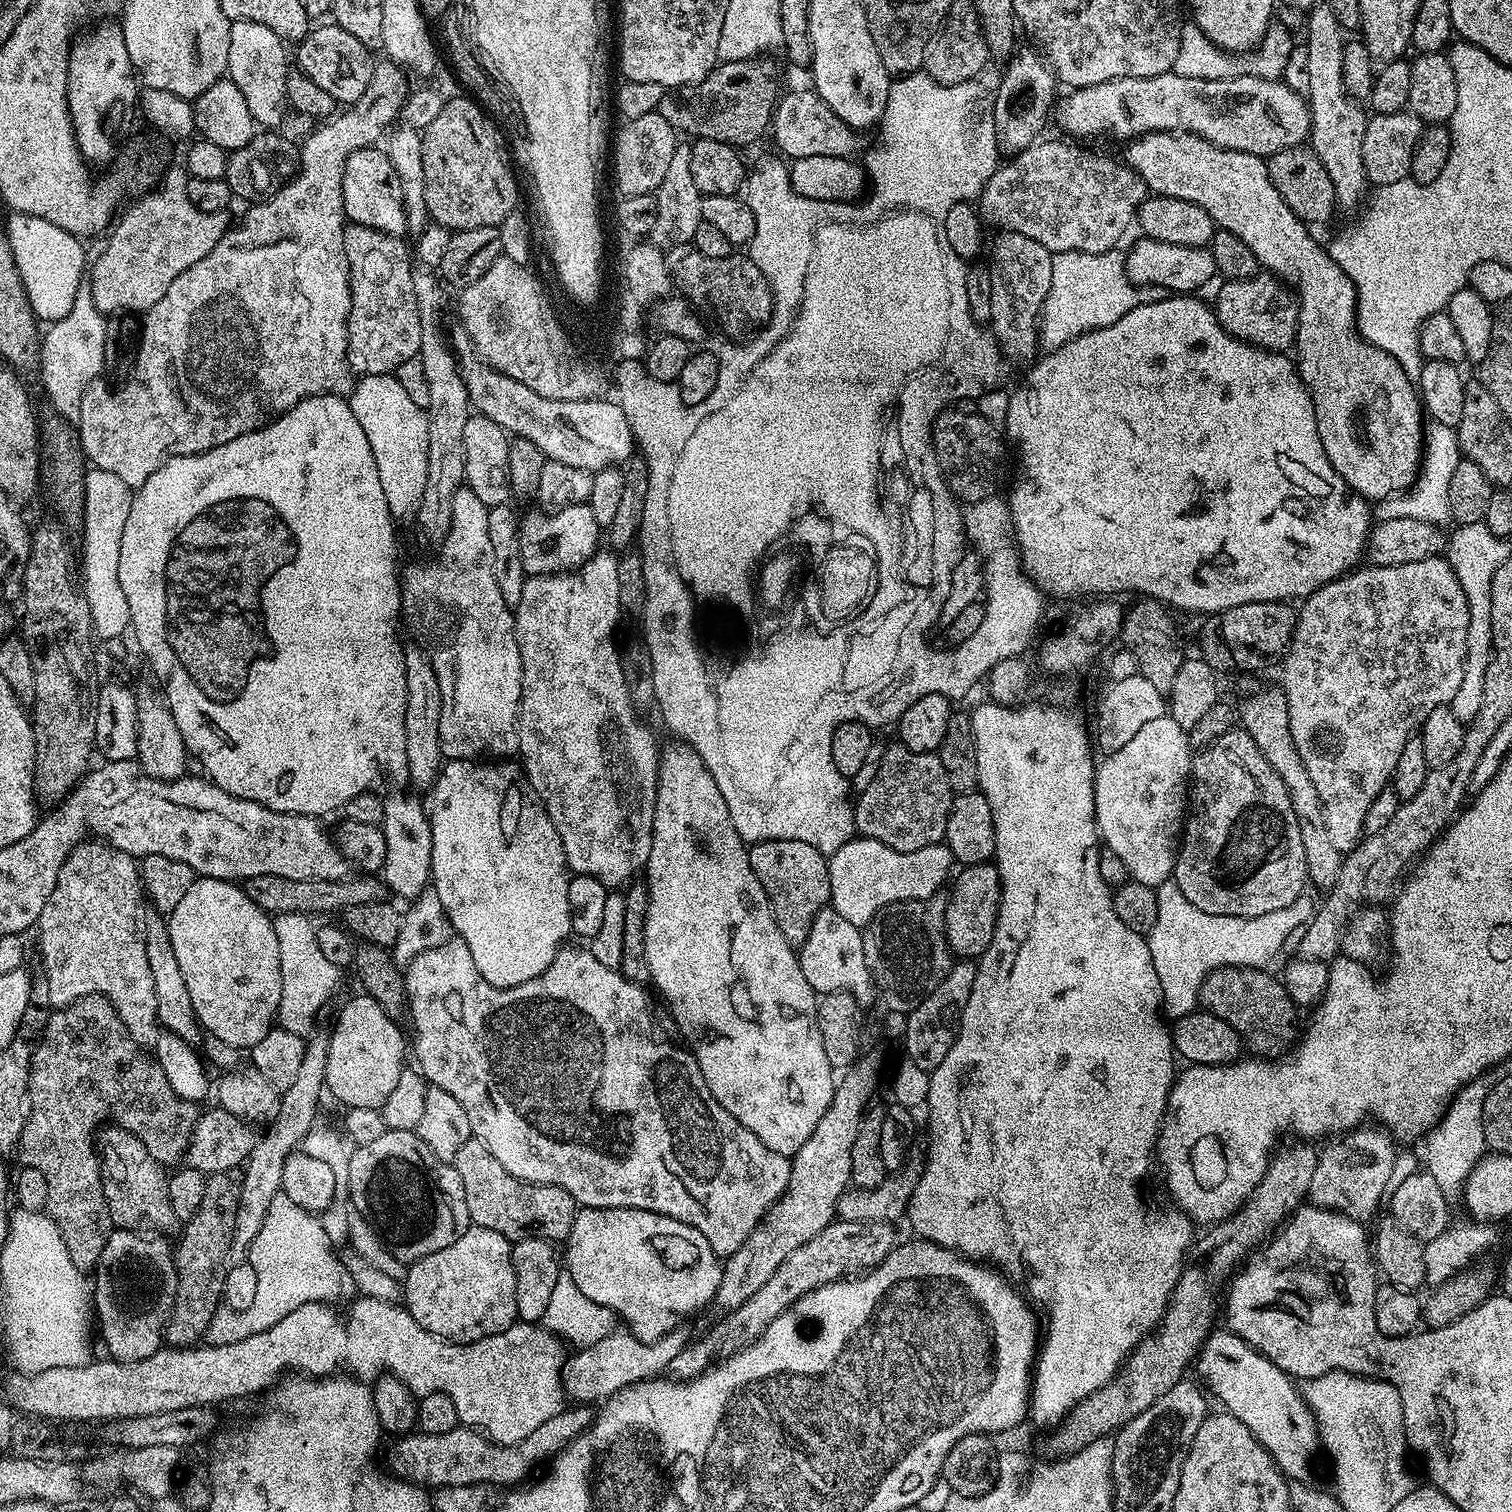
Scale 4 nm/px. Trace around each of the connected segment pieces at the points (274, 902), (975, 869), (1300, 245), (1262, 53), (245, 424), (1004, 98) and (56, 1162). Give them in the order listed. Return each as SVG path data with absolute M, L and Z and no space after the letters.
M270 874L251 876L242 884L244 892L264 912L273 917L291 912L336 912L350 906L366 906L366 902L381 903L386 896L386 885L376 874L352 874L343 880L291 880Z
M995 863L970 864L961 867L951 881L951 888L952 892L947 893L948 905L946 906L946 922L944 923L944 933L948 939L948 946L957 957L978 958L986 951L994 938L996 915L1000 909L1000 875Z
M1148 132L1144 136L1137 136L1135 140L1127 145L1128 157L1126 163L1141 176L1149 193L1157 196L1169 196L1170 198L1182 198L1186 202L1194 202L1194 206L1202 206L1206 214L1210 214L1213 225L1217 229L1238 234L1250 250L1254 250L1254 258L1258 258L1261 269L1265 273L1271 274L1277 280L1294 289L1294 295L1298 301L1298 326L1296 327L1296 342L1294 345L1294 363L1297 370L1300 371L1302 382L1308 387L1310 398L1314 402L1314 418L1318 422L1318 438L1322 438L1322 450L1326 450L1326 458L1330 466L1348 483L1349 489L1363 496L1369 502L1384 502L1389 498L1408 491L1416 483L1417 476L1420 475L1420 466L1422 463L1422 445L1426 440L1426 420L1422 415L1422 405L1418 399L1417 389L1414 387L1413 377L1407 376L1402 370L1402 366L1386 350L1366 342L1360 333L1356 331L1356 287L1352 279L1332 261L1327 251L1308 233L1309 225L1296 216L1294 210L1283 201L1281 194L1274 188L1274 184L1267 174L1265 157L1246 154L1238 150L1229 148L1220 148L1212 144L1209 140L1202 139L1201 136L1195 136L1189 132Z
M1188 22L1181 27L1178 58L1174 58L1172 71L1186 78L1234 78L1235 76L1257 76L1263 80L1279 80L1285 74L1288 63L1292 60L1292 36L1284 28L1269 26L1258 47L1247 54L1233 54L1224 51L1195 22Z
M380 58L373 63L370 86L358 98L355 104L345 107L339 114L321 128L316 128L301 143L298 148L298 167L296 175L280 187L274 195L267 200L262 200L251 205L252 208L244 216L240 225L229 227L218 246L202 258L202 262L194 262L190 270L182 270L174 282L170 282L166 294L154 302L149 312L143 313L144 329L140 332L140 345L136 348L136 361L132 364L132 373L128 381L121 388L113 392L100 392L100 384L93 383L88 392L82 396L81 418L78 425L78 437L81 450L84 452L87 463L92 468L101 468L116 474L126 482L128 487L138 490L170 458L175 456L189 456L190 454L202 454L206 450L214 450L214 446L222 446L226 442L234 442L247 432L255 432L257 428L271 424L275 417L284 412L289 412L295 404L307 399L308 396L343 396L347 397L354 387L354 373L348 367L348 315L350 314L350 282L348 281L348 263L344 253L344 230L346 217L344 214L344 199L342 198L342 174L346 166L346 158L354 154L354 150L373 147L376 139L385 135L386 129L393 123L392 119L399 117L402 105L407 99L410 84L404 81L405 69L387 58Z
M1017 47L1011 53L1012 61L996 88L996 97L992 100L990 115L996 131L996 142L1005 157L1013 158L1041 139L1040 131L1044 123L1050 120L1050 113L1057 99L1058 81L1048 61L1035 47Z
M83 996L64 1008L55 1009L49 1015L48 1024L40 1037L40 1043L36 1045L36 1053L32 1059L32 1113L26 1122L26 1130L22 1130L18 1149L21 1160L19 1163L23 1167L42 1170L42 1174L46 1174L46 1211L56 1221L74 1266L78 1266L78 1270L85 1274L95 1269L102 1254L102 1246L106 1246L114 1230L112 1215L104 1197L102 1168L94 1147L94 1137L98 1129L109 1122L115 1127L124 1128L137 1136L160 1164L176 1166L183 1161L188 1140L194 1126L200 1121L202 1112L197 1101L178 1098L174 1090L170 1090L170 1082L166 1082L162 1066L149 1053L147 1056L144 1052L147 1051L138 1047L106 997Z

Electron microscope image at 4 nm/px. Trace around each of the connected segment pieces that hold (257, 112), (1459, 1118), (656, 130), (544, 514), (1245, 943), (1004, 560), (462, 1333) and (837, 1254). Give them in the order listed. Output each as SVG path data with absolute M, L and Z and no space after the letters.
M230 22L230 45L227 54L227 77L242 92L255 123L268 130L277 129L286 112L286 78L290 65L286 60L286 44L274 30L258 22Z
M1481 1078L1464 1085L1452 1100L1447 1114L1439 1127L1433 1129L1427 1137L1425 1171L1431 1174L1434 1182L1442 1188L1449 1200L1461 1197L1462 1187L1473 1169L1481 1161L1487 1151L1485 1142L1484 1104L1490 1087L1489 1081Z
M659 110L642 114L642 118L621 123L620 133L616 136L616 149L612 152L612 164L616 167L616 188L621 197L646 196L655 193L656 188L666 178L666 169L678 143L675 128L662 118Z
M587 502L552 511L539 511L528 512L525 516L523 513L519 517L520 553L522 566L528 576L555 576L579 570L591 556L596 555L602 544L602 528Z
M1175 879L1163 880L1155 891L1158 916L1146 939L1164 991L1162 1008L1169 1017L1172 1015L1173 1021L1197 1011L1200 988L1213 972L1222 968L1267 969L1268 963L1280 956L1286 934L1309 923L1314 915L1314 903L1308 894L1271 914L1219 916L1198 910L1198 906L1178 890Z
M1001 495L970 503L961 509L964 537L984 562L984 618L967 640L962 660L995 666L1005 658L1024 656L1042 618L1043 593L1024 571L1015 545L1012 514Z
M472 1224L454 1246L438 1250L438 1254L426 1254L426 1258L407 1265L402 1287L404 1287L403 1307L430 1334L441 1336L457 1344L472 1344L494 1334L502 1334L511 1324L517 1323L516 1291L514 1290L514 1262L512 1261L513 1241L508 1240L498 1230L486 1230Z
M833 1220L826 1226L826 1230L822 1230L822 1234L814 1234L806 1246L798 1246L798 1250L794 1250L794 1254L790 1254L790 1258L778 1266L778 1270L774 1270L773 1277L744 1304L727 1311L722 1316L724 1318L698 1342L686 1344L682 1352L670 1362L666 1369L667 1375L678 1382L687 1382L700 1376L712 1365L727 1360L751 1345L765 1332L774 1318L780 1317L806 1293L853 1274L863 1273L867 1269L877 1268L892 1253L892 1249L897 1247L898 1239L896 1240L894 1228L891 1223L882 1221Z

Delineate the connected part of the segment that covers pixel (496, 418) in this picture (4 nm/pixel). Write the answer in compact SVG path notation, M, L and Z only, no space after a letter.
M456 330L456 333L450 336L450 344L458 357L460 377L466 384L469 405L479 415L490 418L490 422L498 422L498 426L502 426L504 431L513 437L536 443L538 450L547 459L559 464L567 463L575 468L599 470L623 465L633 455L632 431L618 403L611 402L606 405L604 417L593 418L593 440L589 442L588 448L580 452L579 438L572 436L568 429L569 401L542 398L542 394L534 394L530 386L522 386L522 382L514 382L514 378L494 370L473 352L470 338L462 330Z

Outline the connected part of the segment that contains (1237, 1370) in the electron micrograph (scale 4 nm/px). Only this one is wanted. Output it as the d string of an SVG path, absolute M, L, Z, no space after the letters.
M1221 1330L1215 1331L1205 1340L1200 1349L1198 1359L1194 1364L1195 1371L1200 1371L1205 1376L1203 1387L1209 1393L1213 1392L1224 1403L1223 1411L1229 1416L1238 1418L1254 1434L1256 1441L1272 1455L1273 1462L1291 1481L1307 1481L1312 1472L1312 1459L1316 1451L1321 1451L1320 1425L1316 1422L1316 1416L1312 1407L1304 1401L1304 1393L1298 1387L1297 1381L1284 1372L1274 1362L1270 1362L1263 1354L1256 1351L1252 1345L1236 1336L1233 1332Z

